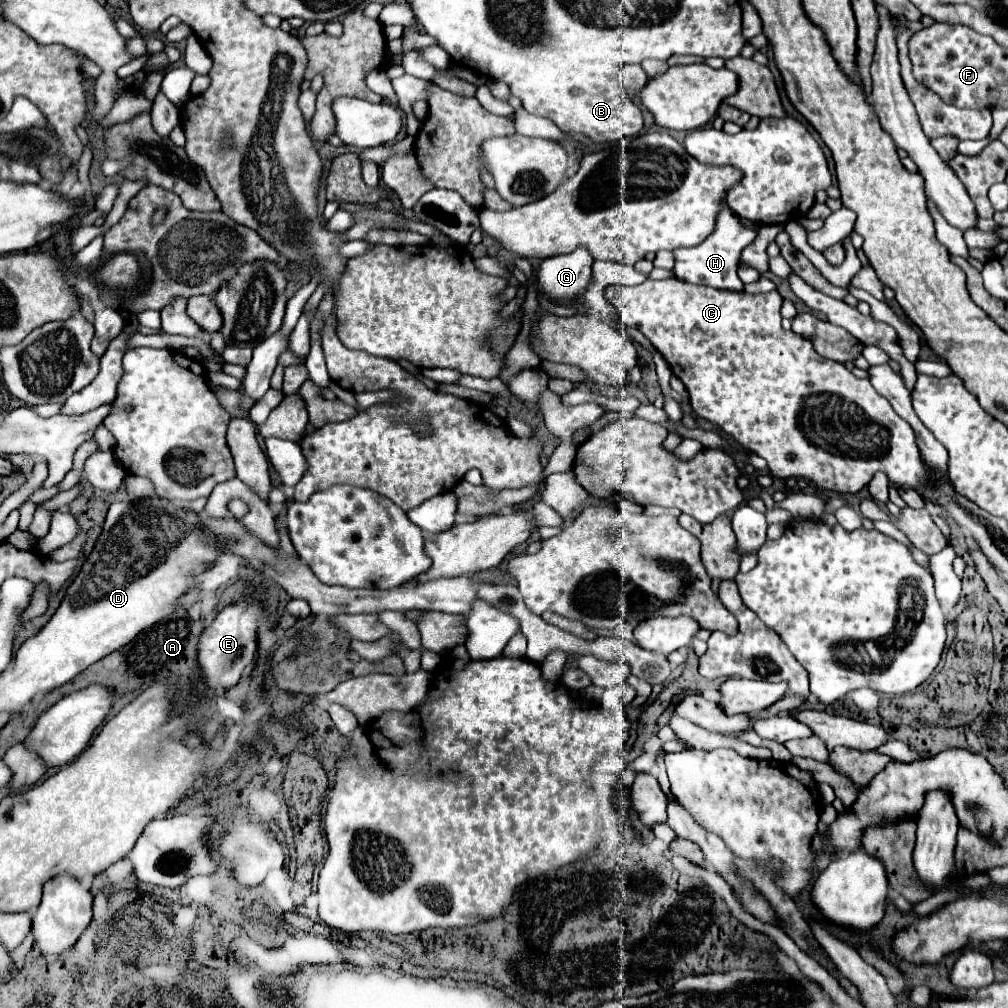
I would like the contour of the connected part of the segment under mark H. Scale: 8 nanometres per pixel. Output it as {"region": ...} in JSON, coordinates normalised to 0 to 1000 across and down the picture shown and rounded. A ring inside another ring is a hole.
{"region":[[[718,206],[712,212],[710,228],[694,244],[669,248],[669,254],[671,254],[669,272],[671,272],[673,278],[681,278],[681,280],[687,280],[687,282],[698,282],[698,284],[716,286],[716,288],[738,288],[738,280],[732,276],[730,266],[732,266],[732,260],[734,260],[734,250],[750,234],[752,234],[752,228],[738,226],[734,222],[732,214],[724,206]]]}

